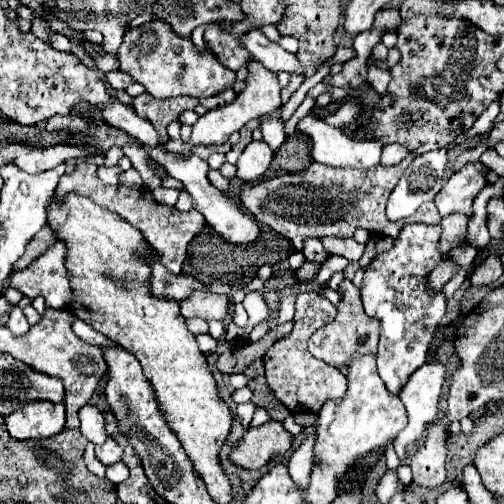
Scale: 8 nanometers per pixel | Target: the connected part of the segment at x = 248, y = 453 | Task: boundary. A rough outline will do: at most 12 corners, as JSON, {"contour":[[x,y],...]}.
{"contour":[[282,422],[248,428],[230,452],[236,466],[258,470],[292,446]]}

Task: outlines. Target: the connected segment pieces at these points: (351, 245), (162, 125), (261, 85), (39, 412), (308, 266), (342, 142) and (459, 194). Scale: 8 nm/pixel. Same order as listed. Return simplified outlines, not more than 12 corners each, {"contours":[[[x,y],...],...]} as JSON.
{"contours":[[[324,238],[330,254],[360,260],[364,244],[354,238]],[[150,94],[134,98],[138,116],[150,120],[164,140],[166,126],[198,98],[156,100]],[[248,64],[236,100],[198,118],[190,142],[166,150],[192,154],[198,144],[224,144],[254,118],[282,106],[276,72]],[[30,402],[6,418],[14,440],[64,430],[64,404]],[[304,262],[296,270],[300,284],[308,284],[310,278],[318,272],[320,264]],[[304,116],[314,162],[378,166],[382,142],[352,140],[324,120]],[[482,162],[454,172],[434,198],[440,216],[464,212],[488,184]]]}

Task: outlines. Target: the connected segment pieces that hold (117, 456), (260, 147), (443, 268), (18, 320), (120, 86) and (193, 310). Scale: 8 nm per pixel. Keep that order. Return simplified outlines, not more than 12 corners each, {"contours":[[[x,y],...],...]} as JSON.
{"contours":[[[112,438],[96,446],[96,458],[104,464],[122,460],[122,446]],[[250,142],[236,162],[244,182],[260,180],[274,152]],[[450,258],[430,274],[430,286],[442,290],[456,272]],[[18,306],[10,312],[8,328],[22,336],[28,332],[26,316]],[[120,70],[108,72],[106,80],[116,90],[126,90],[134,78]],[[196,294],[180,302],[186,320],[200,316],[224,322],[232,310],[228,296]]]}

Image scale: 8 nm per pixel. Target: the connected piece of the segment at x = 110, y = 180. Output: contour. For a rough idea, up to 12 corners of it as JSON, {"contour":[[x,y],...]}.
{"contour":[[100,166],[98,176],[106,184],[118,184],[122,168]]}

